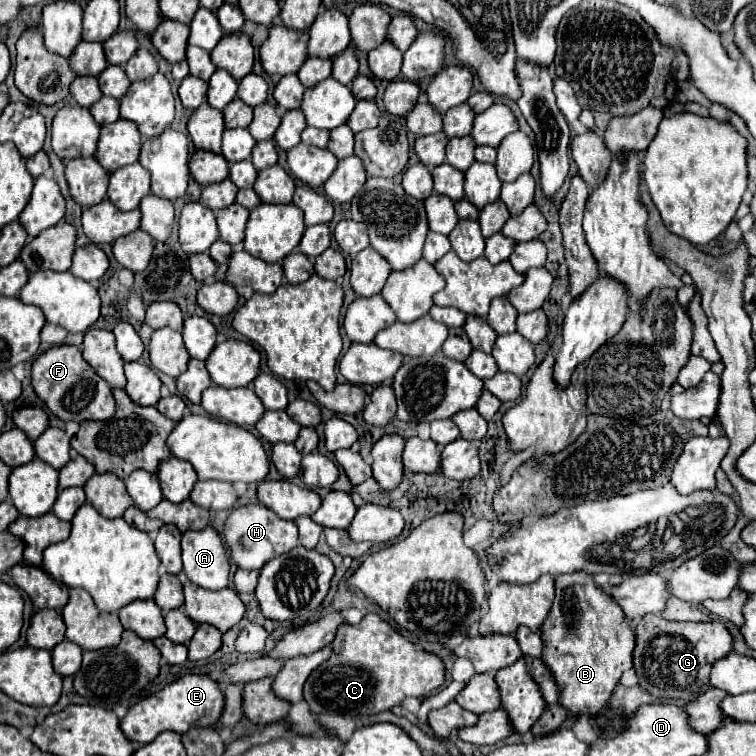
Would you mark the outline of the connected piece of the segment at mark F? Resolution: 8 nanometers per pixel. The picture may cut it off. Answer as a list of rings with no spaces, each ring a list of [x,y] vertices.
[[[74,345],[50,347],[32,365],[32,387],[46,407],[62,421],[102,421],[114,417],[114,397],[110,385],[84,361]]]

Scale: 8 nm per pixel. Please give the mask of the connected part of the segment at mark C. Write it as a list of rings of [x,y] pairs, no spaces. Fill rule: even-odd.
[[[376,613],[364,615],[358,625],[340,625],[330,647],[330,659],[318,665],[304,685],[304,701],[312,713],[374,715],[400,705],[406,697],[428,697],[444,683],[442,661],[432,653],[418,651]]]

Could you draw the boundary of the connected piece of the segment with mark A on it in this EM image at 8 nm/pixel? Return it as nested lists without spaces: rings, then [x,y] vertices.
[[[212,525],[182,535],[182,561],[184,573],[194,585],[212,591],[228,587],[230,559],[220,533]]]

